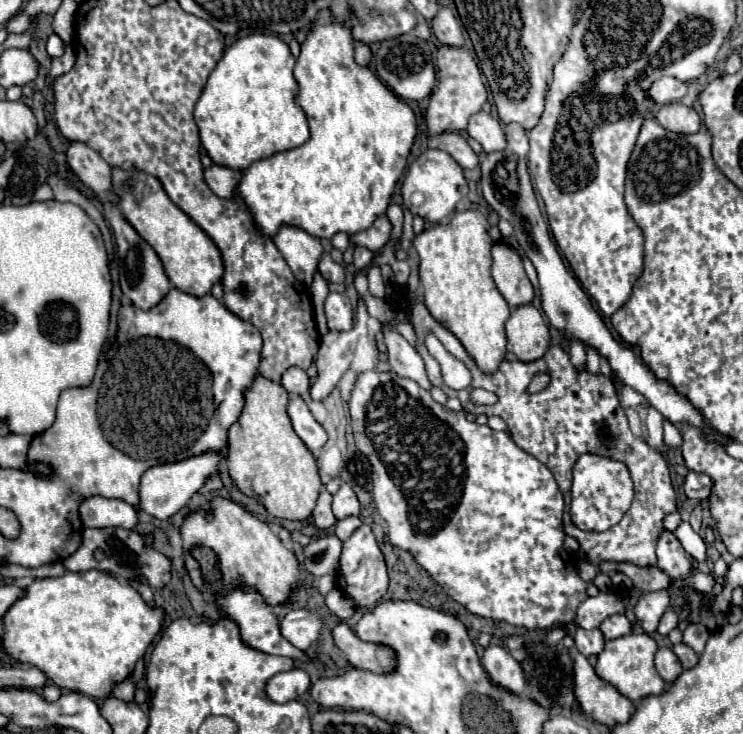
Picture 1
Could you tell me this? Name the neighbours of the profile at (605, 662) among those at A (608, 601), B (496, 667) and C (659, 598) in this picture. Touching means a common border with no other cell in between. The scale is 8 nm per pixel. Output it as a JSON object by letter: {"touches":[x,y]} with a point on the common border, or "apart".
{"A":"apart","B":"apart","C":{"touches":[643,631]}}

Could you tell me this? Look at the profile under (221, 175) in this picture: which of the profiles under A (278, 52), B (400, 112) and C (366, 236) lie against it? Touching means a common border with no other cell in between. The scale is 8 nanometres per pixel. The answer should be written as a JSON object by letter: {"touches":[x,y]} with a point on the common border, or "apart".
{"A":{"touches":[227,167]},"B":{"touches":[237,184]},"C":"apart"}

